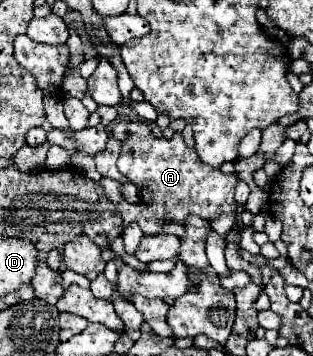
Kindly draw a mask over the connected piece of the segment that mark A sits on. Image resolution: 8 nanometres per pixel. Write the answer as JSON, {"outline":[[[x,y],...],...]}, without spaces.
{"outline":[[[128,121],[126,141],[122,141],[122,153],[118,169],[130,183],[138,187],[138,203],[128,203],[122,195],[122,183],[100,179],[106,197],[116,205],[122,217],[122,227],[138,223],[146,235],[158,235],[168,223],[184,225],[190,215],[198,215],[206,221],[218,217],[236,217],[234,187],[238,173],[222,173],[200,161],[200,157],[184,143],[182,133],[174,133],[172,139],[154,137],[148,121]]]}

